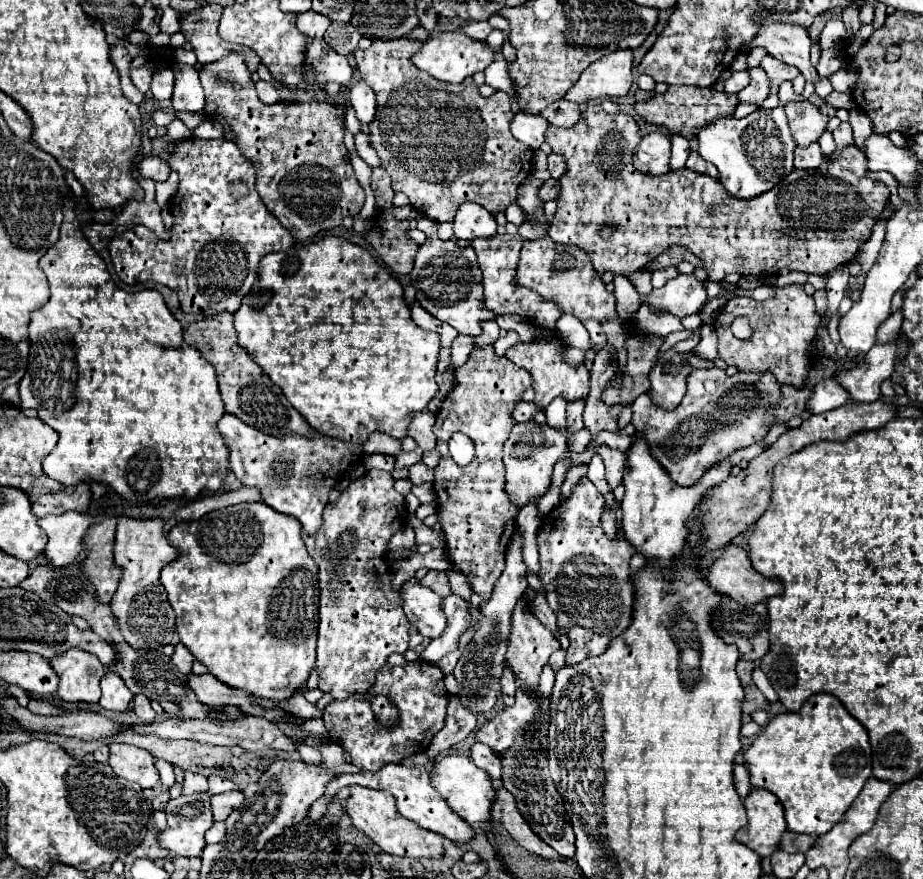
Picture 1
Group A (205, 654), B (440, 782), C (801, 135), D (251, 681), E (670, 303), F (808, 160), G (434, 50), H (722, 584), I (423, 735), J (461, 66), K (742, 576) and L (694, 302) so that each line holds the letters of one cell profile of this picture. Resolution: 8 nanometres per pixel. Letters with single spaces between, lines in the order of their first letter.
A D
B
C
E L
F
G J
H K
I

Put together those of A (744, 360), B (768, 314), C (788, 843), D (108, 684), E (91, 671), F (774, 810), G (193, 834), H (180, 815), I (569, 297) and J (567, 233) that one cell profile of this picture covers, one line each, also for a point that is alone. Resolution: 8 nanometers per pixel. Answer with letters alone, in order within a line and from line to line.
A B
C
D
E
F
G H
I
J

